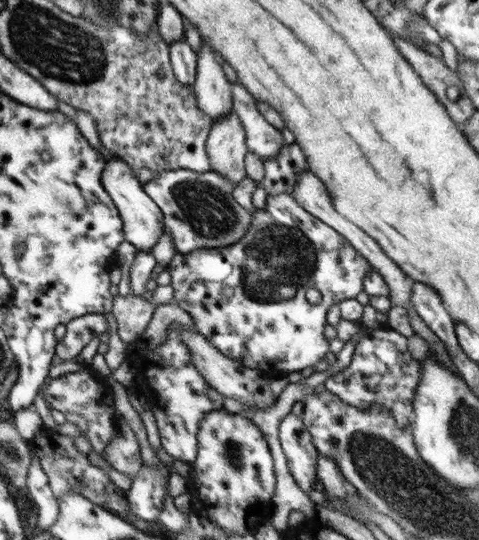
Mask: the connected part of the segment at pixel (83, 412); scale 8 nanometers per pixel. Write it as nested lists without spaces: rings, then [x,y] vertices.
[[[81,364],[79,371],[49,379],[44,388],[44,398],[52,409],[57,409],[65,415],[67,422],[77,425],[80,435],[85,435],[95,452],[104,455],[108,443],[118,435],[118,427],[120,427],[113,390],[109,382],[98,377],[97,371],[94,374],[94,370],[90,370],[89,364]]]

